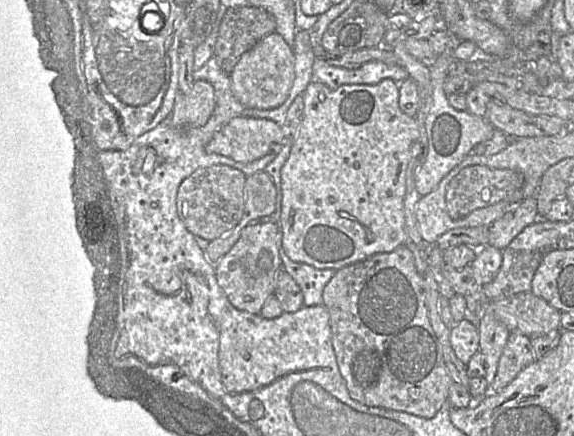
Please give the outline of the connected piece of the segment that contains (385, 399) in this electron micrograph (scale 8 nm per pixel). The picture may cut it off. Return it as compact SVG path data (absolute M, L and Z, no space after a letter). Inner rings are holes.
M405 245L337 270L323 290L323 305L330 315L339 371L352 399L366 406L407 412L426 419L434 417L448 403L453 381L429 320L424 276L417 271L414 256Z

